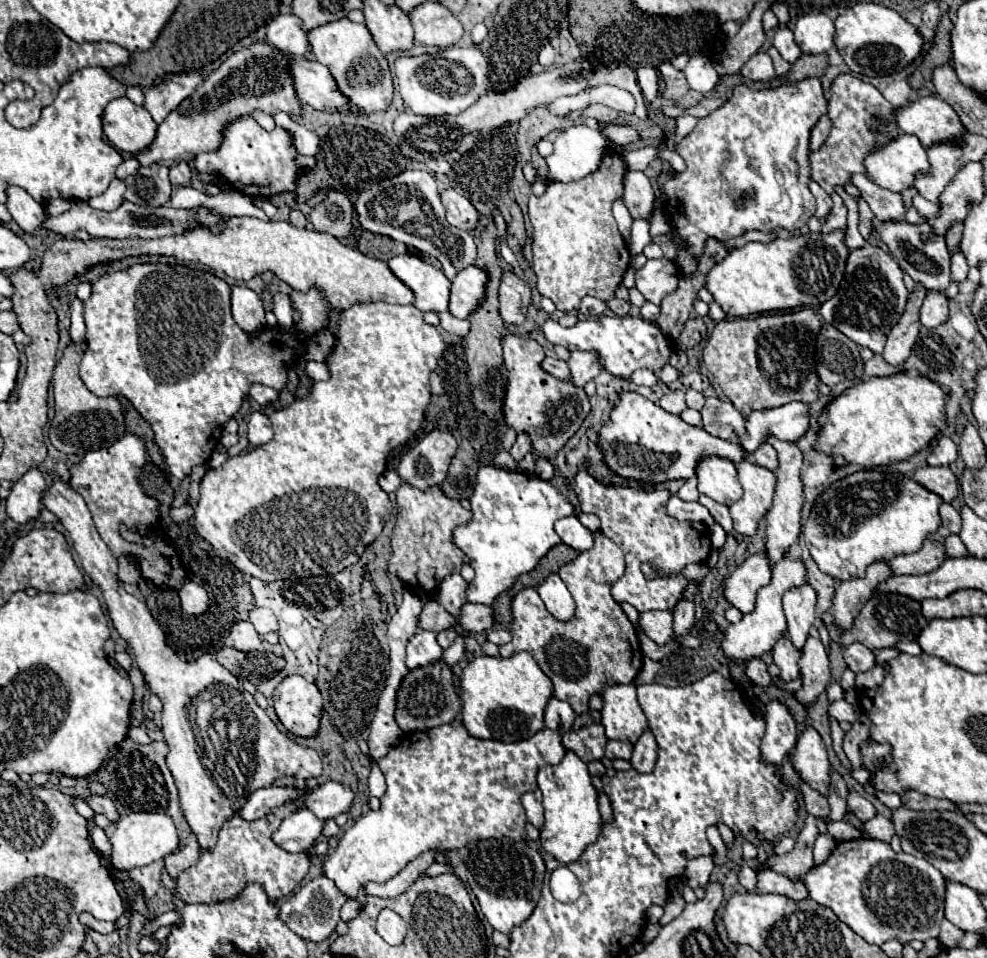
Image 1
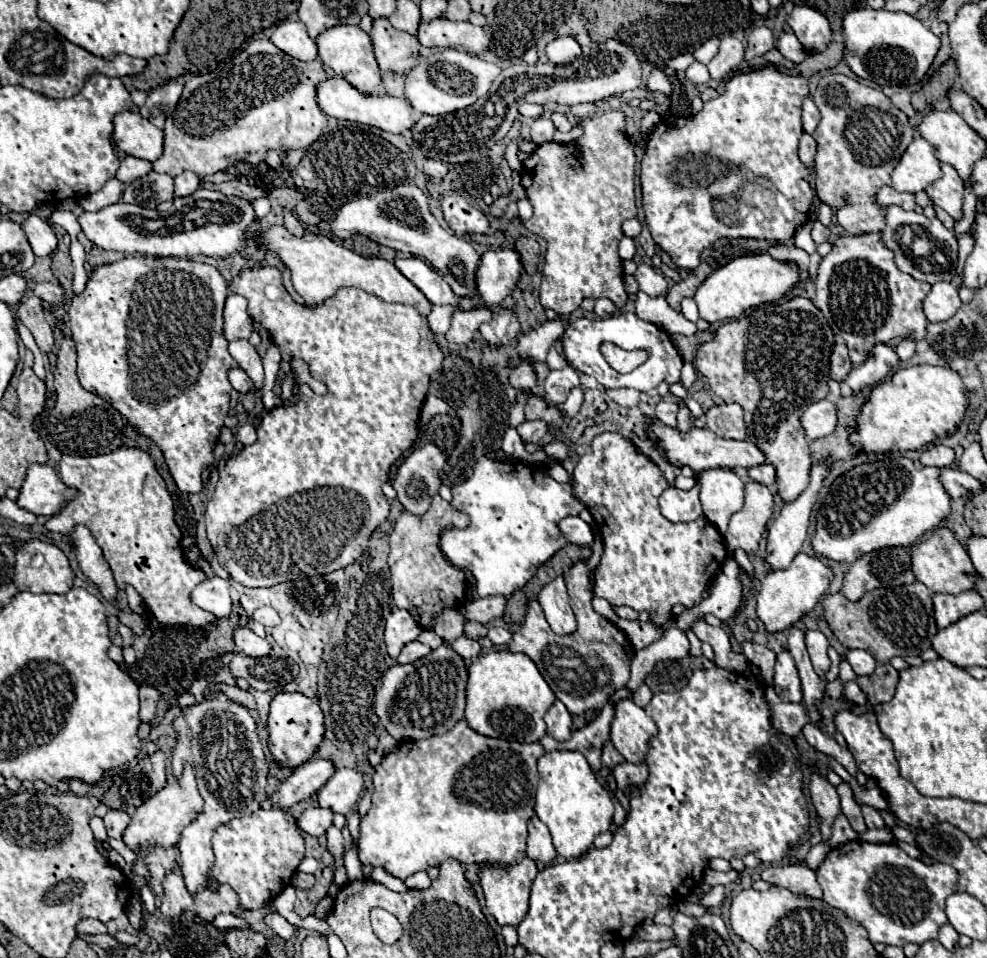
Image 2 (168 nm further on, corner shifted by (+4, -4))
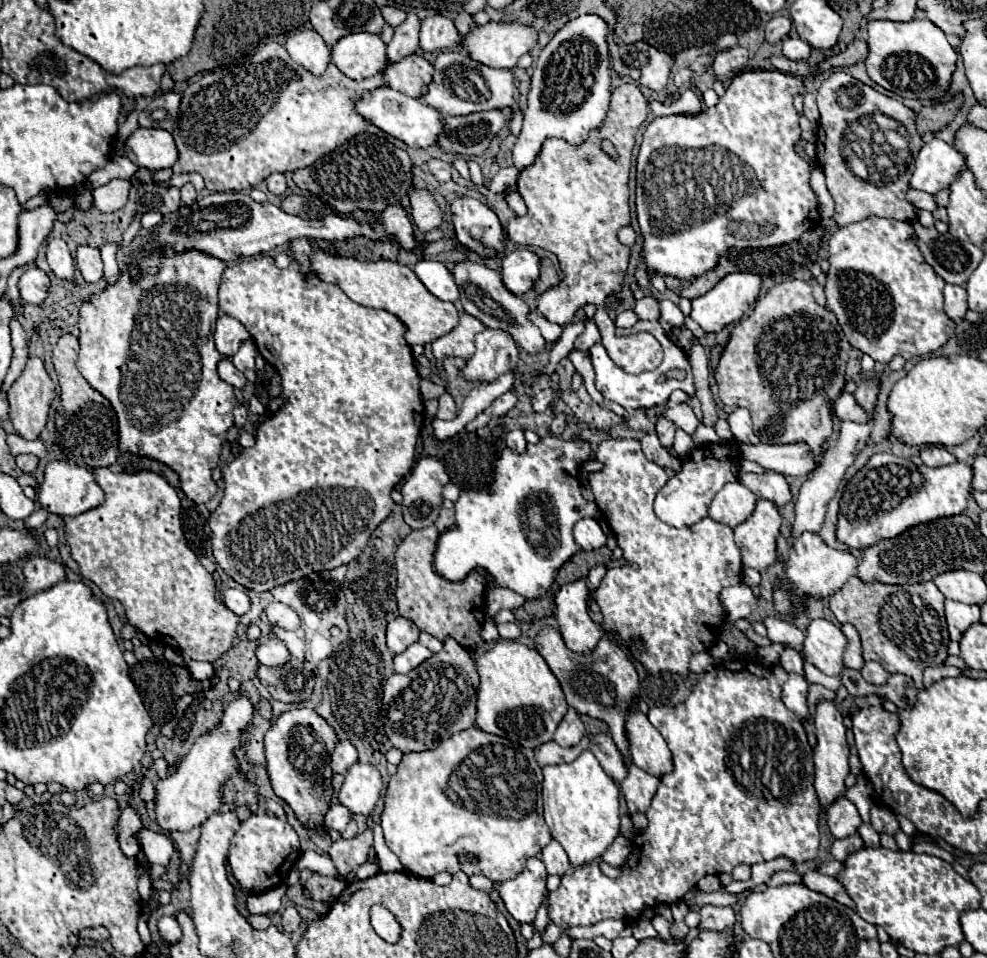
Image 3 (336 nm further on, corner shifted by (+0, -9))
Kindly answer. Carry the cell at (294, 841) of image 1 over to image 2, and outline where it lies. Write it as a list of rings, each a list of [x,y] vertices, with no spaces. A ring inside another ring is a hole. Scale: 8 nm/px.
[[[308,807],[302,817],[298,819],[298,827],[314,837],[320,837],[326,833],[326,829],[332,825],[334,813],[330,809],[320,809],[320,807]]]

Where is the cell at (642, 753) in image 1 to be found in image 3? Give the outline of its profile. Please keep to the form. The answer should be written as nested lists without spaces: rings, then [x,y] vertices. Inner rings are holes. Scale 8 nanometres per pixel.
[[[632,764],[628,768],[628,776],[620,784],[622,794],[626,798],[626,804],[628,804],[628,812],[630,814],[646,812],[654,794],[656,794],[658,784],[660,784],[660,780],[656,776],[650,776],[648,772],[644,772]]]

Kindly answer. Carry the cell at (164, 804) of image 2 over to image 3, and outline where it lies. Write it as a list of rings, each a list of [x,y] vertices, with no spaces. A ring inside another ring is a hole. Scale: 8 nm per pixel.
[[[238,696],[230,702],[222,716],[222,726],[218,732],[208,732],[200,736],[190,748],[188,756],[180,762],[174,774],[160,780],[156,784],[156,800],[154,800],[154,820],[166,832],[188,832],[200,826],[212,812],[220,808],[218,790],[224,780],[238,766],[234,748],[240,744],[240,730],[252,722],[252,704],[248,698]]]

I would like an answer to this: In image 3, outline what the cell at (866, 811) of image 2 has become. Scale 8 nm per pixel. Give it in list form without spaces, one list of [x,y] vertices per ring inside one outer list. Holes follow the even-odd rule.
[[[872,806],[870,814],[872,814],[872,826],[874,826],[876,832],[894,836],[900,830],[896,816],[888,808],[884,808],[884,806]]]

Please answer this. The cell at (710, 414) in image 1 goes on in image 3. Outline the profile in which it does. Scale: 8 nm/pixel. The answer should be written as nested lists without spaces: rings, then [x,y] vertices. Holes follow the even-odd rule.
[[[736,408],[734,412],[728,414],[728,424],[738,442],[748,442],[748,444],[758,444],[756,434],[752,432],[752,420],[750,412],[746,408]]]

